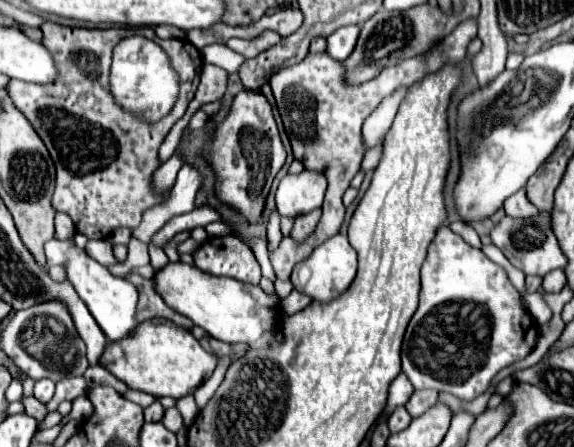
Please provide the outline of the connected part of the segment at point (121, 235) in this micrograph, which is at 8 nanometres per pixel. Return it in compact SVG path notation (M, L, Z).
M116 228L116 230L108 236L108 240L110 240L112 244L128 244L130 236L132 236L132 228Z

